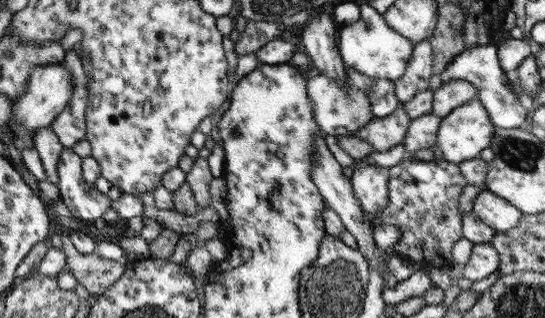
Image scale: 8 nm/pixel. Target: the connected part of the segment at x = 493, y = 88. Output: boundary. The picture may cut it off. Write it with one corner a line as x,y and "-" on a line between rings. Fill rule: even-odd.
489,44
464,48
461,54
453,58
453,62
440,74
443,83
451,79
463,79
471,82
477,88
477,99
487,108
489,118
493,120
496,127
522,128
527,120
527,109
519,102
519,95
511,89
508,72
501,68
498,61
497,46

